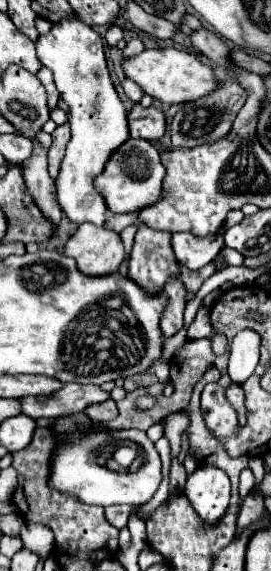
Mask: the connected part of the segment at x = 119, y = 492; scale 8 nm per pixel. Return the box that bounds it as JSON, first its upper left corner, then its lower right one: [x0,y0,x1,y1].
[50,429,162,505]

